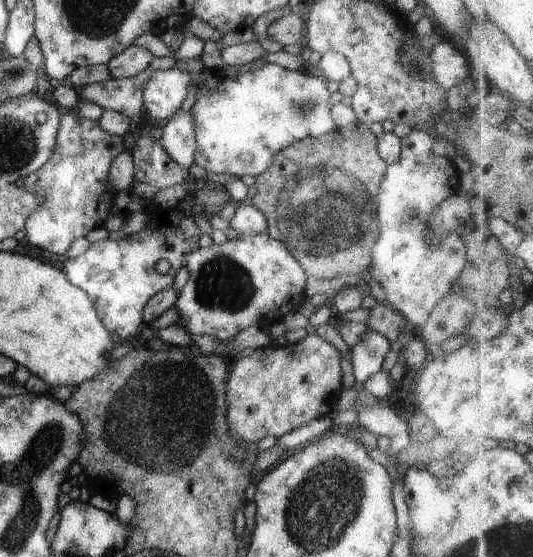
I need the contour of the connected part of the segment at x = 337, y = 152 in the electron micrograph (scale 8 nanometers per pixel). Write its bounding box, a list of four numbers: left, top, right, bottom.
[251,119,386,281]

